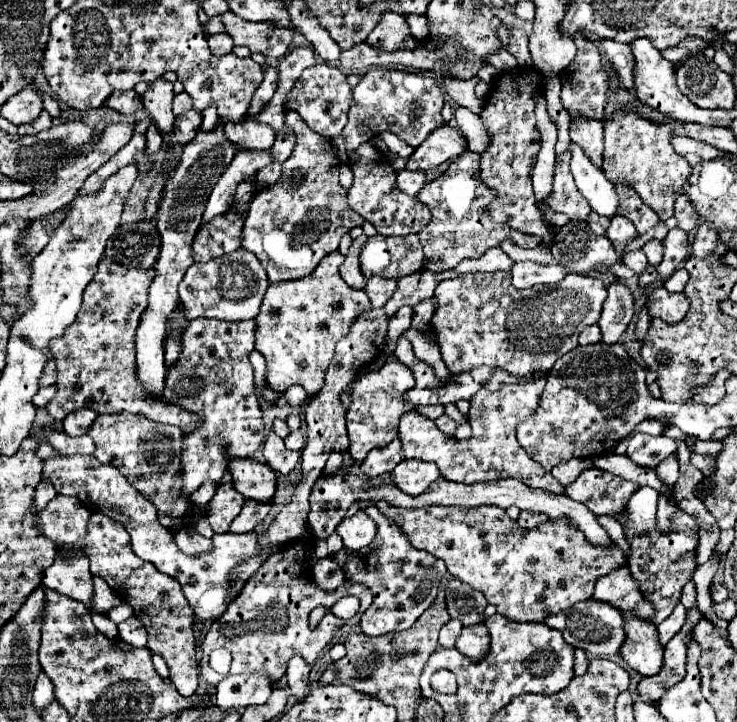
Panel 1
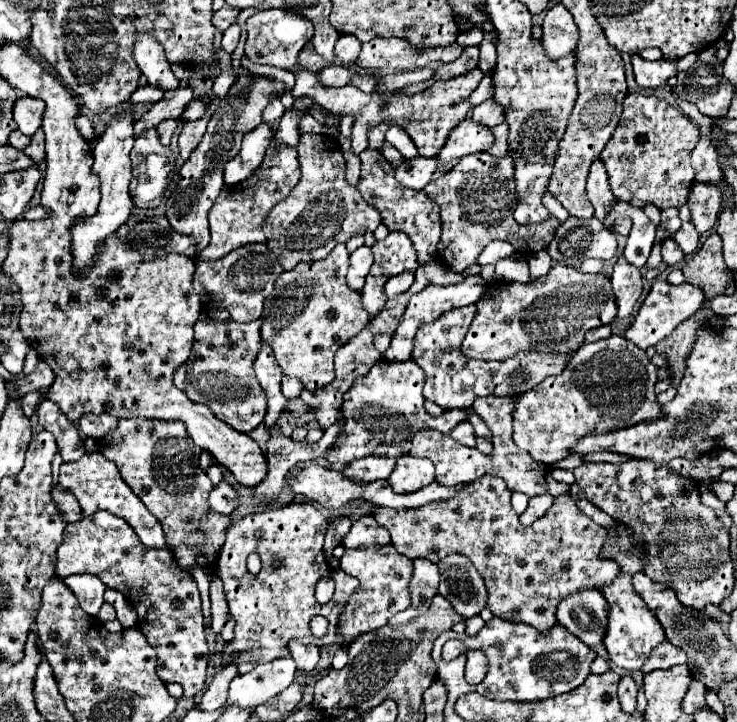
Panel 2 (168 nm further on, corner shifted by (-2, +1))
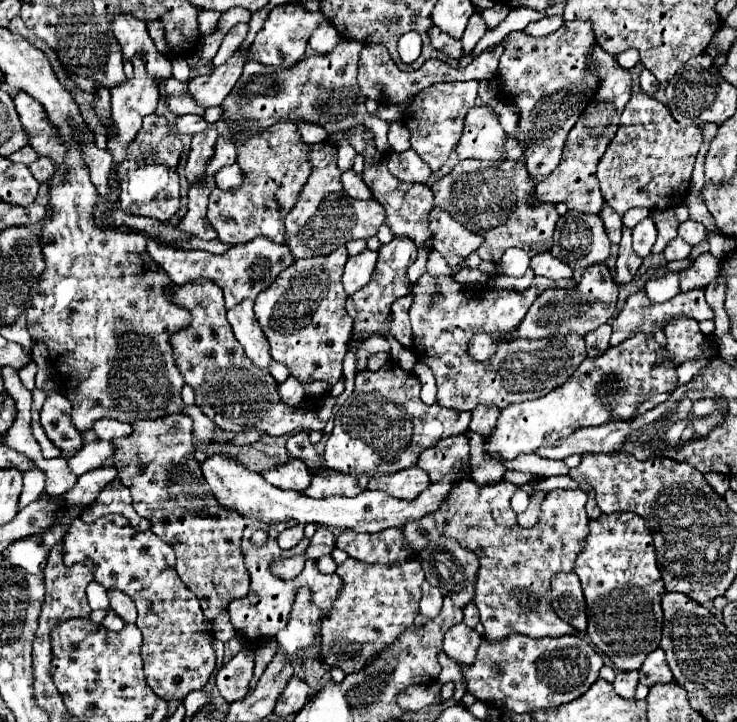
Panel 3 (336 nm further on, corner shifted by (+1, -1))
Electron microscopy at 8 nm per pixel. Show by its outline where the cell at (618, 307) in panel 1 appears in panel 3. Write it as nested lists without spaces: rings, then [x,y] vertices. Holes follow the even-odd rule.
[[[624,228],[620,250],[618,250],[618,260],[616,260],[616,274],[614,274],[616,286],[622,288],[630,284],[638,276],[640,266],[642,266],[642,258],[638,258],[632,250],[632,232]]]

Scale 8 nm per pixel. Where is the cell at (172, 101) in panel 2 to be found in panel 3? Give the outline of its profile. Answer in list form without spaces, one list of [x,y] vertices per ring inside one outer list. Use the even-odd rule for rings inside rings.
[[[236,52],[226,64],[216,66],[212,74],[192,78],[188,82],[188,94],[200,108],[220,106],[222,98],[230,94],[234,82],[242,74],[242,66],[246,62],[246,52]]]

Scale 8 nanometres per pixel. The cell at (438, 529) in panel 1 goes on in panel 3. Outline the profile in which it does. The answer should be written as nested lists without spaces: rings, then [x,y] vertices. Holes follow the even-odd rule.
[[[466,478],[454,486],[436,512],[404,524],[404,540],[418,554],[430,542],[438,542],[440,536],[446,536],[478,556],[478,600],[474,600],[474,604],[478,606],[486,638],[498,640],[514,632],[532,638],[576,634],[550,606],[550,580],[558,572],[572,572],[574,560],[584,548],[590,522],[584,510],[588,494],[582,490],[548,492],[538,523],[529,529],[518,526],[510,498],[512,482],[502,480],[478,486],[472,478]]]

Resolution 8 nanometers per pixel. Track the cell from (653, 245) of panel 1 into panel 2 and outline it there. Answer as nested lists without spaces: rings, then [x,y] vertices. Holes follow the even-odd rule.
[[[667,238],[663,242],[661,254],[663,254],[663,262],[669,264],[669,266],[673,266],[673,264],[677,264],[677,262],[681,262],[685,258],[685,254],[681,252],[681,248],[677,248],[677,242],[673,238]]]

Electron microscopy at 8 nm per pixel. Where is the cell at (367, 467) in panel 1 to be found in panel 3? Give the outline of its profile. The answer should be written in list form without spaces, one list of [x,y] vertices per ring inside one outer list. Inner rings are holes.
[[[340,472],[314,476],[306,494],[310,498],[332,498],[332,496],[352,498],[366,490],[370,478],[372,478],[370,474],[340,474]]]

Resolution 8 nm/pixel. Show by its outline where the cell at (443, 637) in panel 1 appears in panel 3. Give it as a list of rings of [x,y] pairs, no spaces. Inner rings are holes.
[[[466,624],[452,626],[444,636],[444,652],[462,664],[472,664],[476,658],[476,648],[480,644],[480,634]]]

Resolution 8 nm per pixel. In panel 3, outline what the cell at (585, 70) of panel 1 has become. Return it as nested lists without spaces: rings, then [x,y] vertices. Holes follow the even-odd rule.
[[[594,44],[588,54],[588,70],[600,78],[598,88],[580,114],[576,126],[570,130],[558,168],[550,174],[550,178],[546,178],[546,182],[540,182],[540,186],[536,186],[536,196],[540,198],[540,202],[562,202],[568,206],[568,210],[598,214],[598,206],[602,206],[604,198],[596,180],[596,166],[618,130],[620,114],[632,94],[632,76],[616,62],[616,56],[608,54],[600,44]]]

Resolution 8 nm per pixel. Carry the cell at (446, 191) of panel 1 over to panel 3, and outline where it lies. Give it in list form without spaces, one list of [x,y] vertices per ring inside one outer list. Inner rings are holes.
[[[460,160],[450,174],[436,180],[430,188],[438,208],[446,210],[450,216],[466,216],[464,222],[470,222],[470,230],[484,238],[482,246],[476,250],[482,260],[498,262],[508,248],[520,248],[532,258],[540,252],[548,252],[552,246],[558,214],[550,202],[540,202],[538,208],[530,210],[526,194],[534,194],[534,190],[530,190],[530,176],[522,162]]]

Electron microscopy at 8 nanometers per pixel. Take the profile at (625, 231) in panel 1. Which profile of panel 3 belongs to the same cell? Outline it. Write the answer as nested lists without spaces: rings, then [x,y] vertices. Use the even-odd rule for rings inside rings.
[[[630,208],[624,216],[622,216],[622,224],[624,228],[634,228],[640,220],[644,220],[646,216],[650,216],[650,210],[646,208]]]

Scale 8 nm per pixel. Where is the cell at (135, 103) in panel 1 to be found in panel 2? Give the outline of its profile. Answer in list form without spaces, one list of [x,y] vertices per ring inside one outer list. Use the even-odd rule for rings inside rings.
[[[139,86],[133,94],[131,94],[131,102],[133,104],[143,104],[143,102],[157,102],[161,100],[163,92],[161,88],[153,88],[153,86]]]

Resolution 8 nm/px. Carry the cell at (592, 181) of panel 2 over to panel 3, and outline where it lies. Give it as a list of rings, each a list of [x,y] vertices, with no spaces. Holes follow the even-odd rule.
[[[604,202],[602,210],[598,212],[598,216],[602,218],[604,222],[604,228],[608,232],[608,238],[612,244],[618,244],[620,242],[620,236],[622,236],[622,218]]]

